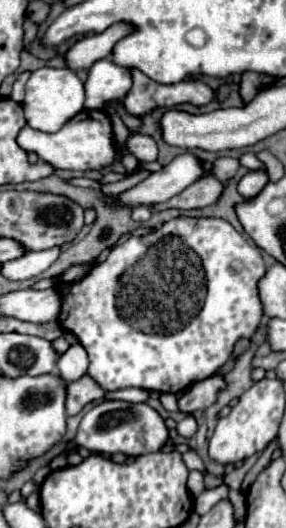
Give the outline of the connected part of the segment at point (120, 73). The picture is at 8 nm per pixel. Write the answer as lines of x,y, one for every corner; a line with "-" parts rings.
103,58
89,68
89,78
85,82
85,108
101,110
109,100
121,100
131,88
131,70
117,66
115,62

